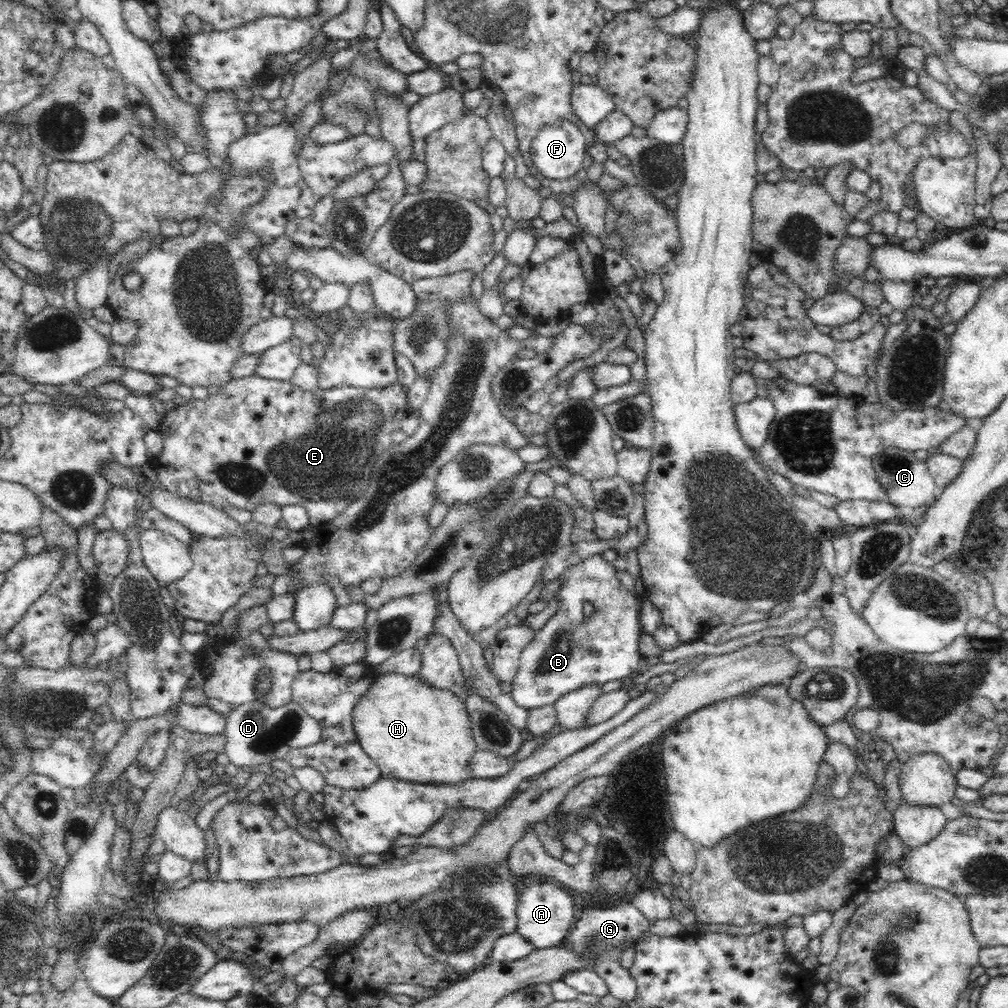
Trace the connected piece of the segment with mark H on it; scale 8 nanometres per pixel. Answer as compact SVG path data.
M416 675L375 676L370 690L355 704L353 725L364 752L380 767L382 778L430 785L474 779L469 764L479 748L464 701L448 690L428 687Z

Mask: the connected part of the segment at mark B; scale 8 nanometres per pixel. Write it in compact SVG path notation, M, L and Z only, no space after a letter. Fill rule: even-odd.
M602 554L585 558L570 566L560 577L566 580L557 592L558 609L521 653L518 672L511 682L511 695L516 705L527 711L555 703L566 692L584 684L606 684L620 680L637 670L639 659L638 634L642 633L638 610L638 597L627 586L620 585L613 564L606 564Z

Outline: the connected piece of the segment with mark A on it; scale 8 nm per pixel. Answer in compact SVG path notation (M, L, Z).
M550 878L544 882L532 882L520 891L516 932L536 949L561 946L567 931L574 926L574 905L572 895L559 882Z

